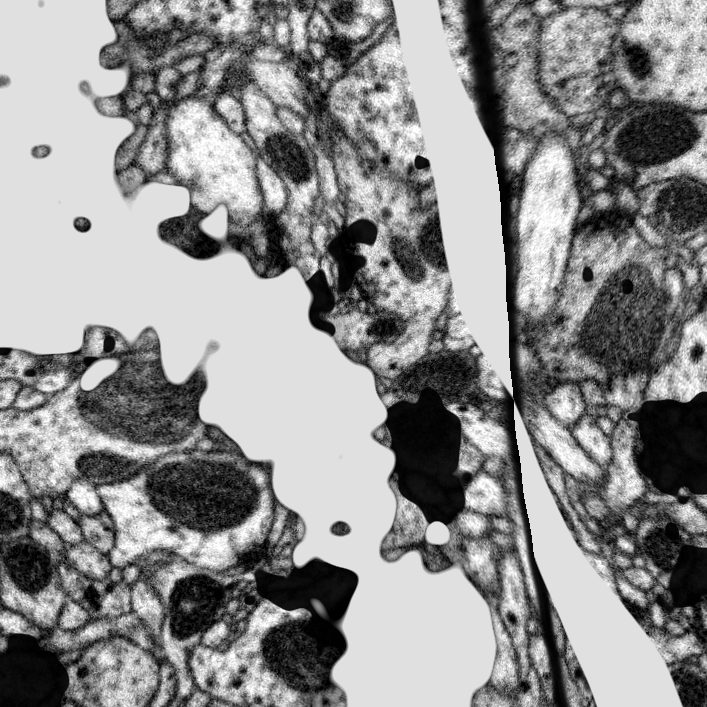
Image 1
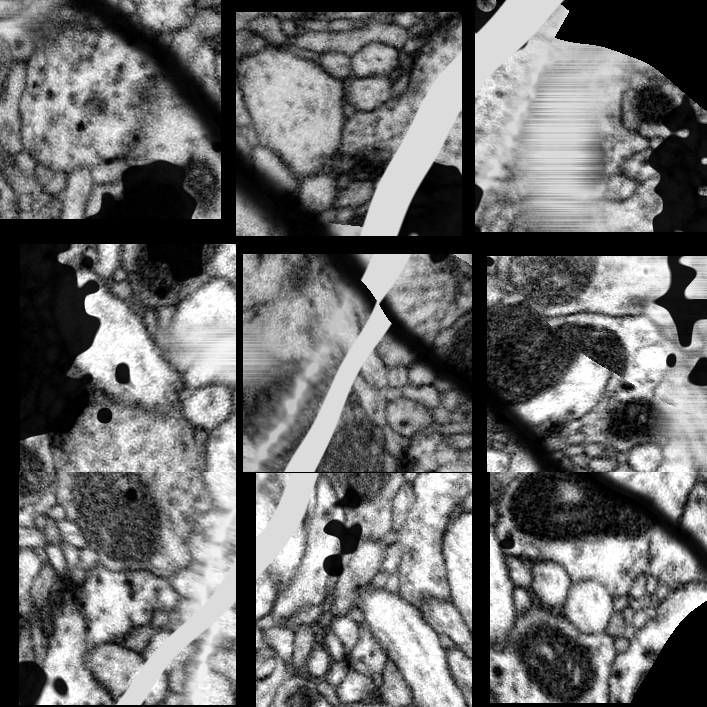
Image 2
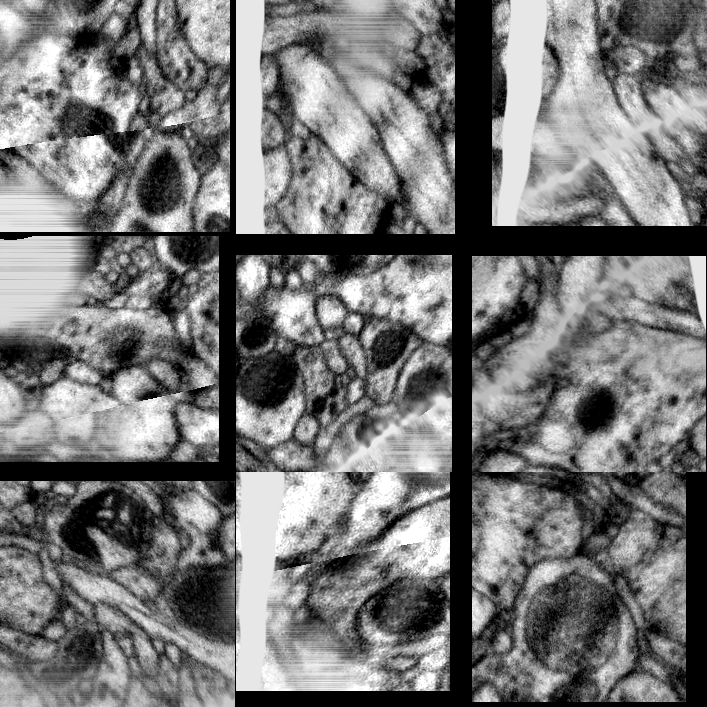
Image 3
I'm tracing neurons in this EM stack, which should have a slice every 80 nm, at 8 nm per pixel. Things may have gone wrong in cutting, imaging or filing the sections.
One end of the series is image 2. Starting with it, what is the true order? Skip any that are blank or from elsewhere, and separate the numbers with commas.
2, 1, 3

